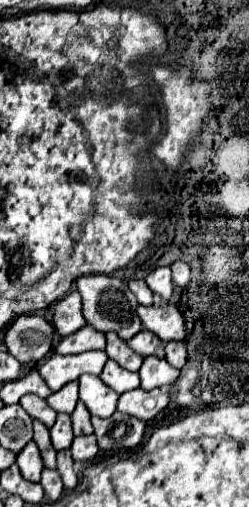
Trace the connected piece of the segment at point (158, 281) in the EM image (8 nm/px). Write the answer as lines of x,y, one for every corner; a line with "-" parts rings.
158,267
158,269
154,269
146,277
146,283
148,283
148,287
154,293
158,293
158,295
162,295
162,297
168,299
172,295
172,289
174,289
172,279
170,279
170,267

